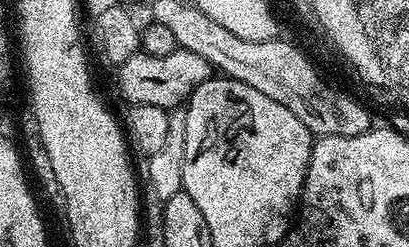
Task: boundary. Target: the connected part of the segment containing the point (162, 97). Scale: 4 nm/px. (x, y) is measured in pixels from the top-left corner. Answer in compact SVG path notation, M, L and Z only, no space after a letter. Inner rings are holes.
M178 47L167 55L147 55L139 53L128 57L117 68L118 87L127 100L127 104L156 105L167 109L177 108L202 83L211 82L212 68L210 63L200 57L200 53L192 53L188 49ZM178 103L178 104L177 104Z

